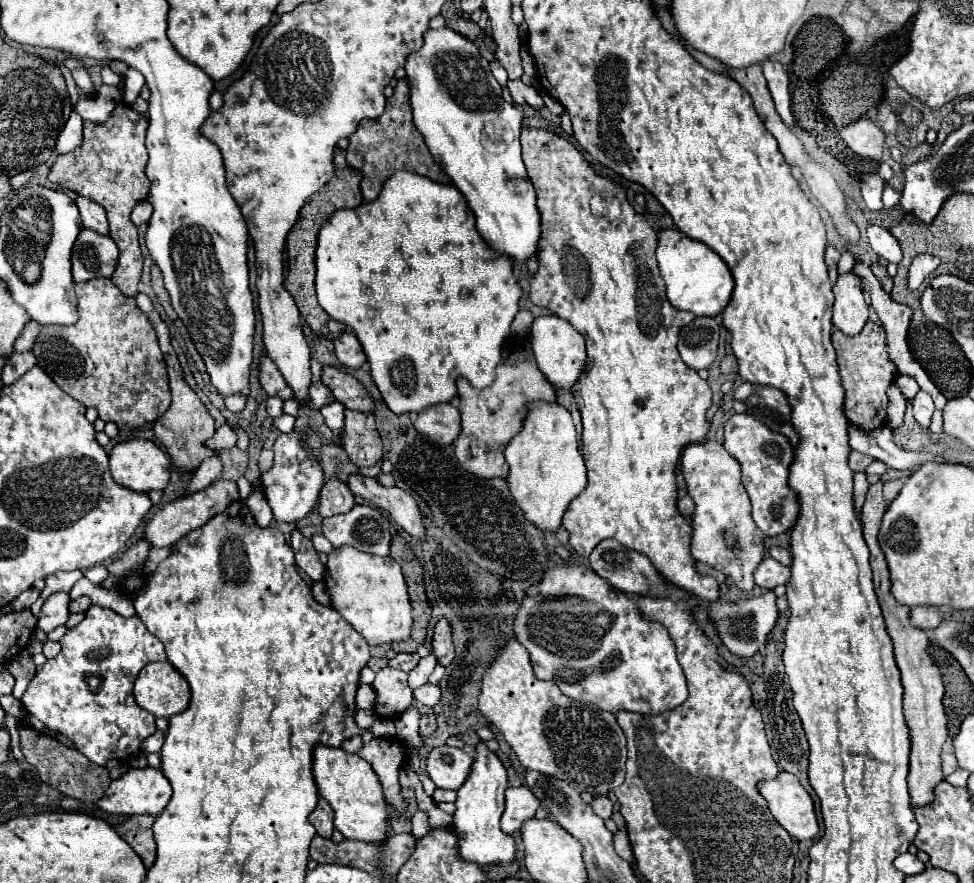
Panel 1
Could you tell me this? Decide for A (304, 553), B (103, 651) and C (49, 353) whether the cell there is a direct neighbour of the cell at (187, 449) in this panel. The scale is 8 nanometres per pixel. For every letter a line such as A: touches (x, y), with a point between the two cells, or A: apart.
A: apart
B: apart
C: touches (168, 380)

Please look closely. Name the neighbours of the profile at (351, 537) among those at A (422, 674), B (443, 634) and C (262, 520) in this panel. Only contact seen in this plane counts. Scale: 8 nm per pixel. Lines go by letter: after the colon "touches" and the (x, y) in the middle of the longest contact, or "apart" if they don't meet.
A: apart
B: apart
C: apart

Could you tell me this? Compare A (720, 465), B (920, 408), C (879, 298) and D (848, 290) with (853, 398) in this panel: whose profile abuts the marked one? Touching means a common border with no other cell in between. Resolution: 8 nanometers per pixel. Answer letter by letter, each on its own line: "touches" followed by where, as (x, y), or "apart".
A: apart
B: apart
C: touches (887, 346)
D: touches (851, 335)

